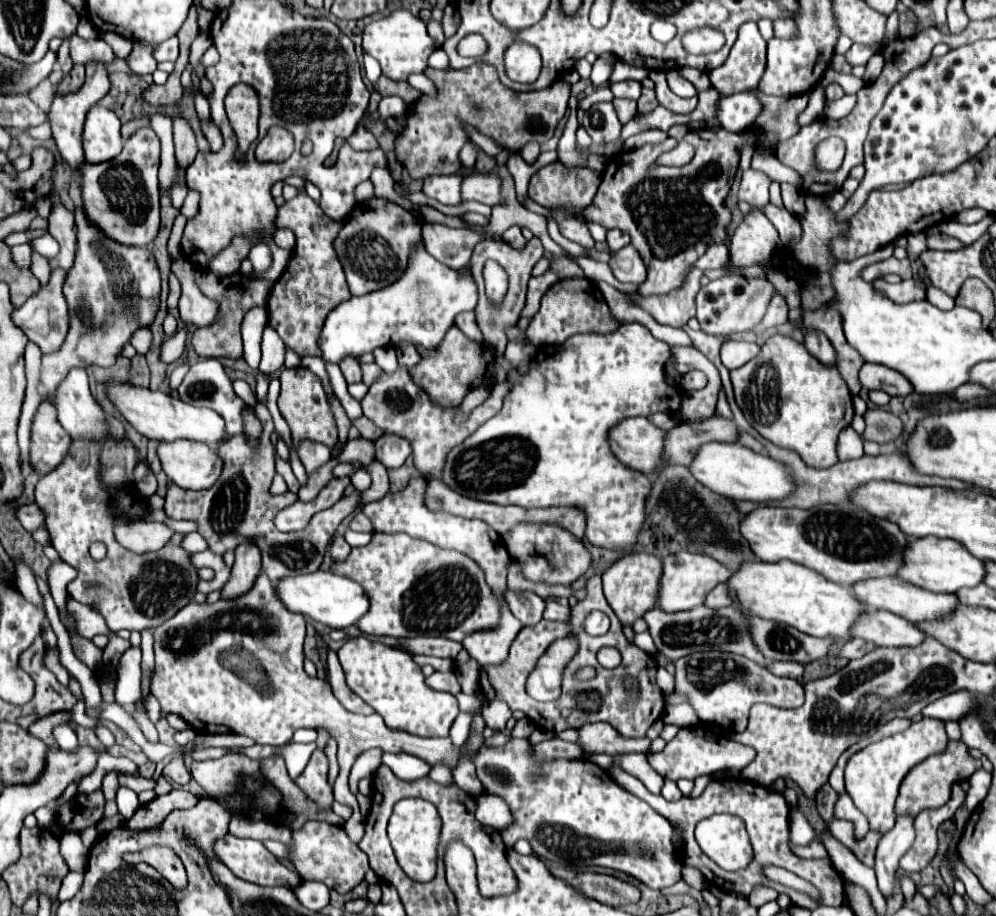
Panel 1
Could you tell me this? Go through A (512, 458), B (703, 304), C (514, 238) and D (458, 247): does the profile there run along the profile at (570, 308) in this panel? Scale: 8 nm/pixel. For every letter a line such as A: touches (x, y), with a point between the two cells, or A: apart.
A: touches (579, 333)
B: apart
C: apart
D: apart

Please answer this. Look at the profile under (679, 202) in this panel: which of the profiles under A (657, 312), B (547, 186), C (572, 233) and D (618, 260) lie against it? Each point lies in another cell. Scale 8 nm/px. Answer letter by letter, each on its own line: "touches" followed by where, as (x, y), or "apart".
A: touches (658, 293)
B: touches (594, 196)
C: touches (580, 218)
D: touches (642, 261)

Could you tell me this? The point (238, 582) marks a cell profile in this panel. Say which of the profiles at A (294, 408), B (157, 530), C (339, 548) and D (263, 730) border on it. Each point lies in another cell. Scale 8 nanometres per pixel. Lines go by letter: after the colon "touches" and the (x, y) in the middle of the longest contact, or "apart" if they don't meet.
A: apart
B: apart
C: apart
D: touches (245, 593)

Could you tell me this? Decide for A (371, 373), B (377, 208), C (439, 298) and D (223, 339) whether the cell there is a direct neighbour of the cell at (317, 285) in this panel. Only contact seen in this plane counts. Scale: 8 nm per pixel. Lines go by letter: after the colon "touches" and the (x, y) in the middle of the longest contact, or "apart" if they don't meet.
A: apart
B: touches (340, 261)
C: touches (325, 321)
D: touches (268, 294)

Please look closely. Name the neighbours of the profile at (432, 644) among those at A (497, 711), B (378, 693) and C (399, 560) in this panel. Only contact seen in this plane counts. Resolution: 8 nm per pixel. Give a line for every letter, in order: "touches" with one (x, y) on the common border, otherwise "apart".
A: apart
B: touches (407, 651)
C: touches (431, 636)

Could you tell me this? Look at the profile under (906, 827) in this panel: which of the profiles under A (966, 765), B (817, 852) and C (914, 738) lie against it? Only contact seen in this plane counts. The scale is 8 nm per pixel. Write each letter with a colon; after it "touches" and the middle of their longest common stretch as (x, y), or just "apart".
A: touches (906, 813)
B: apart
C: touches (892, 827)

